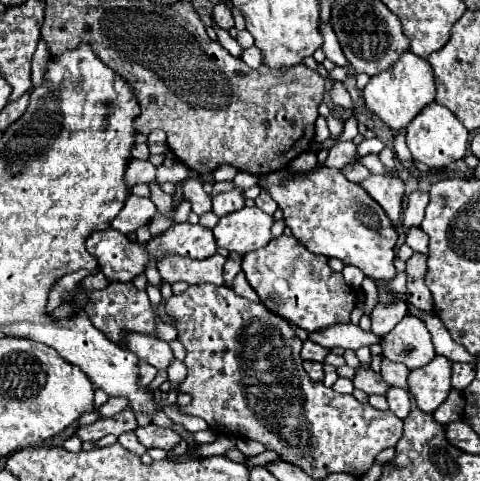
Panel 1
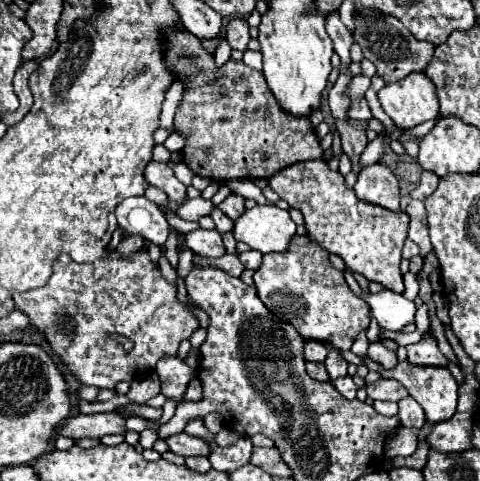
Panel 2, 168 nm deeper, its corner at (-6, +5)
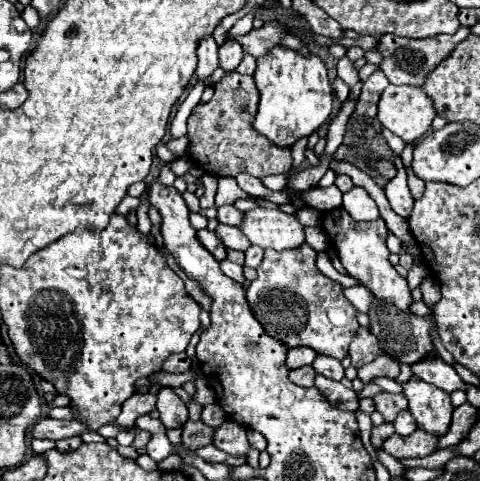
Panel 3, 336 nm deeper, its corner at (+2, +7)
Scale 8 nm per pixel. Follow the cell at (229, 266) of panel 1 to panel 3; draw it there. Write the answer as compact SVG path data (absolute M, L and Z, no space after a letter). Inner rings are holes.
M250 245L246 249L246 267L258 267L260 261L262 261L262 255L264 255L264 249L262 247Z

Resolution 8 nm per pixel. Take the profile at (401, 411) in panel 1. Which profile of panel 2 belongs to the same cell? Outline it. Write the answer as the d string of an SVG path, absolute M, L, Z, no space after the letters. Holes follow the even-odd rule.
M410 395L406 399L400 399L398 401L400 405L400 411L398 411L398 417L402 421L404 427L410 427L410 429L420 429L426 419L424 419L424 411L420 407L420 403L416 403L416 399L412 399Z

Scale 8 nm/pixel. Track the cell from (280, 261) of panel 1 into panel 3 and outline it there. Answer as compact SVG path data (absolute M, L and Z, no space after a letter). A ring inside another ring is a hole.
M304 243L300 249L288 249L288 251L266 249L264 259L256 271L258 271L258 277L248 285L246 299L254 317L260 321L260 325L270 337L276 337L288 349L310 347L318 355L328 355L338 361L342 361L348 355L348 345L356 333L356 327L360 327L356 321L356 309L342 295L340 283L330 281L316 269L316 251L312 247Z

